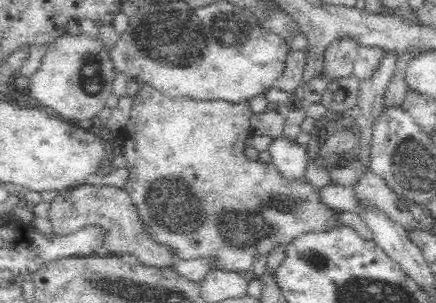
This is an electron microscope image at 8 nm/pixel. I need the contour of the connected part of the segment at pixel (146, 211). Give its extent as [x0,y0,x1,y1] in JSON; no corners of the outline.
[121,86,340,275]

